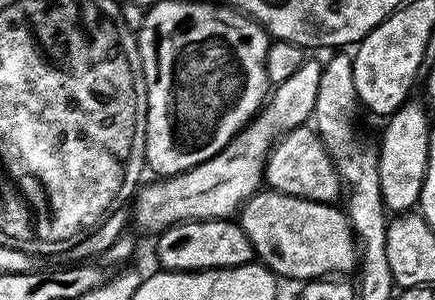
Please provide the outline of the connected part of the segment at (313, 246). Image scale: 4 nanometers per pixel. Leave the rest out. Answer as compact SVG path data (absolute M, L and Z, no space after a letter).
M261 190L244 203L238 213L240 229L250 238L259 263L277 277L307 282L329 274L355 273L358 245L352 235L348 213L336 204L319 204L301 196Z

